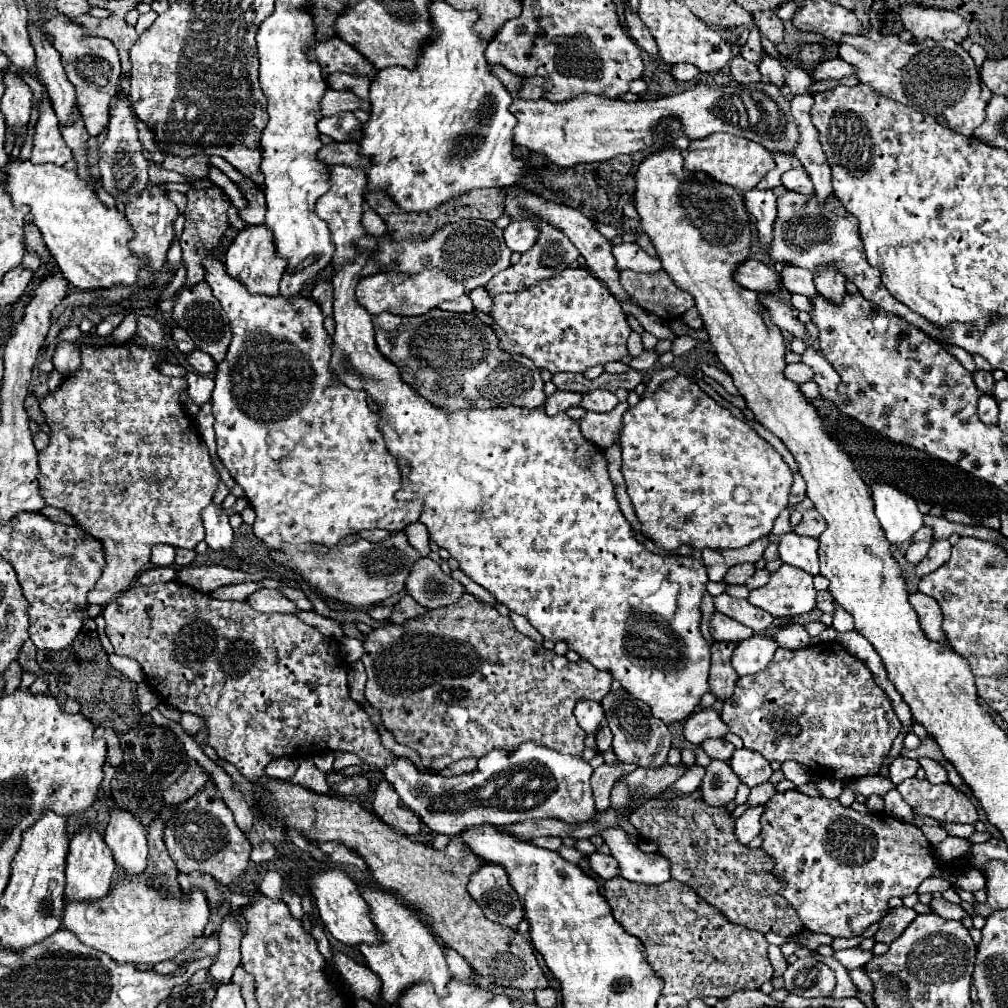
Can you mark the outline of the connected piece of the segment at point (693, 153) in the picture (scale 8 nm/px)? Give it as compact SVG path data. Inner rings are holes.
M711 134L701 140L691 140L689 148L683 150L683 160L687 170L703 170L711 178L735 186L741 194L749 188L755 188L757 182L775 168L773 152L767 150L765 146L751 142L747 138L731 136L731 134Z

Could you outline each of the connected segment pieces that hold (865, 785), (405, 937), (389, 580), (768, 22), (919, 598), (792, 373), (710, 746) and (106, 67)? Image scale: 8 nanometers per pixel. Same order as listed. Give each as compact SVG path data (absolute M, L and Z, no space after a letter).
M869 775L851 780L838 798L845 807L850 807L858 794L866 798L872 794L884 796L892 789L892 782L881 775Z
M363 886L359 888L367 904L371 906L371 918L377 930L381 930L383 934L381 946L361 946L359 950L365 956L367 966L383 982L383 990L381 990L383 1000L389 1002L391 1006L397 1006L401 994L419 982L431 982L435 990L443 990L451 980L451 972L447 968L443 948L437 944L435 936L425 928L425 924L415 916L415 912L399 904L393 894L383 892L383 890L363 888Z
M397 532L385 542L367 542L359 534L343 538L337 546L321 544L285 544L279 550L271 550L271 558L297 572L305 582L313 584L327 598L337 600L351 608L371 608L385 598L401 592L405 588L405 578L411 566L417 562L417 550L413 550L405 534Z
M763 10L763 12L753 12L753 20L759 26L761 34L765 34L773 44L783 40L783 22L779 20L775 10Z
M915 592L909 596L909 602L913 604L915 612L919 614L921 620L921 628L925 630L925 634L929 636L929 640L937 640L937 642L945 642L945 634L941 630L941 622L943 622L943 614L937 602L933 602L931 596L923 594L923 592Z
M787 364L785 376L797 384L803 384L803 382L811 382L815 374L807 364Z
M717 738L717 740L705 740L701 744L701 748L707 752L709 758L713 760L723 760L723 762L729 762L733 752L735 752L735 746L723 738Z
M57 14L51 20L41 22L45 34L53 36L53 46L63 58L63 68L67 72L69 82L77 90L79 110L85 120L85 128L91 136L97 136L109 122L109 102L119 92L117 78L121 74L119 54L111 40L101 36L91 36L85 26L75 24L67 14Z

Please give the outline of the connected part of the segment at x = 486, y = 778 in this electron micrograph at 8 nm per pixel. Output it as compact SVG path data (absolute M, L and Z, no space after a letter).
M525 742L521 744L515 752L505 752L505 750L493 750L487 756L479 758L477 770L469 774L459 774L459 776L441 776L441 774L421 774L415 764L407 758L399 758L397 762L389 764L383 770L387 782L393 784L395 792L399 794L401 802L413 810L433 832L439 834L461 834L469 826L479 826L479 824L495 824L495 826L509 826L525 820L541 820L541 818L557 818L565 822L587 822L595 818L595 804L593 804L593 794L589 786L589 778L593 774L593 768L575 756L567 756L555 750L547 750L541 744Z

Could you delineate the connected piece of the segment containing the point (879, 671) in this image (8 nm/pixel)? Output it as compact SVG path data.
M849 630L849 632L837 632L835 636L837 642L841 642L841 646L845 650L849 650L853 656L861 658L863 662L869 662L869 668L873 670L875 678L881 682L881 688L883 690L889 690L889 686L893 686L889 680L887 680L887 672L881 664L881 658L879 654L875 652L875 648L871 646L871 642L867 638L863 638L857 630Z

